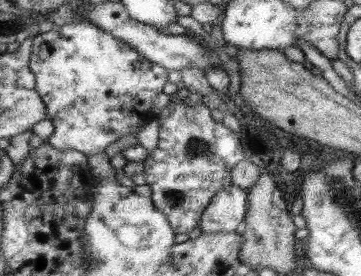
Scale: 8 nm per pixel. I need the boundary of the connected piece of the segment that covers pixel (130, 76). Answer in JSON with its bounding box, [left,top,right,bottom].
[29,20,169,157]

